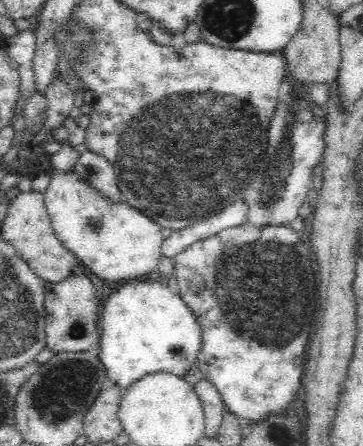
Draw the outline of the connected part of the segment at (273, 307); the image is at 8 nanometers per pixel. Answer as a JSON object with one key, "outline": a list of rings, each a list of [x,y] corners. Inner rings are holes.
{"outline":[[[242,224],[237,227],[225,228],[217,232],[214,236],[208,237],[206,240],[196,241],[194,244],[180,252],[174,260],[174,270],[176,274],[176,281],[180,287],[180,297],[184,300],[184,305],[192,310],[195,314],[195,319],[200,326],[200,333],[203,334],[202,344],[200,344],[200,351],[197,354],[196,366],[201,370],[203,378],[210,384],[213,384],[222,398],[222,403],[226,407],[226,411],[234,418],[242,422],[242,425],[252,424],[256,421],[262,421],[272,416],[272,414],[284,413],[286,409],[294,406],[296,394],[300,390],[301,380],[305,369],[305,357],[307,347],[309,345],[310,330],[312,330],[312,318],[316,311],[316,288],[318,288],[317,274],[312,272],[312,258],[310,258],[311,248],[307,238],[300,238],[297,232],[286,225],[264,225],[258,227],[256,225]],[[192,274],[202,274],[206,278],[208,290],[202,294],[192,294],[186,288],[186,280]]]}

